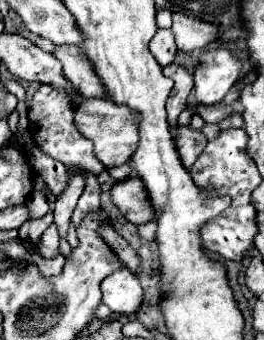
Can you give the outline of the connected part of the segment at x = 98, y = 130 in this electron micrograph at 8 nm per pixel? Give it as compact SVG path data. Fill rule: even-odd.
M82 99L82 103L76 109L74 123L78 131L94 141L94 155L102 161L104 169L118 167L130 159L130 155L138 147L138 117L128 107L116 105L108 99Z

